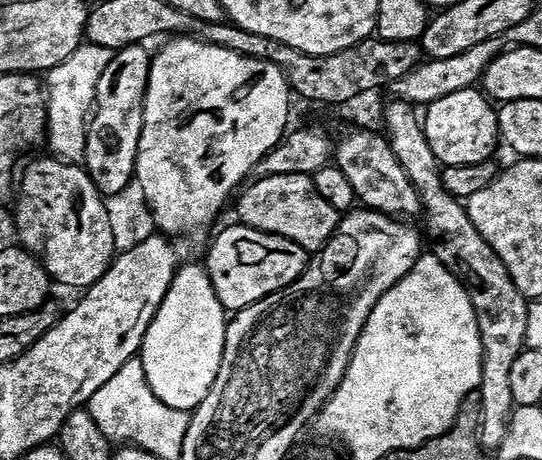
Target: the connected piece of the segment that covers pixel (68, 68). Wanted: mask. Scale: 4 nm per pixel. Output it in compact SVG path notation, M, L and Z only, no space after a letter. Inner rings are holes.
M82 42L58 66L47 69L46 99L48 102L48 126L46 144L53 157L69 162L80 162L84 159L88 121L96 102L96 87L106 62L110 62L113 49L106 46L94 46Z

